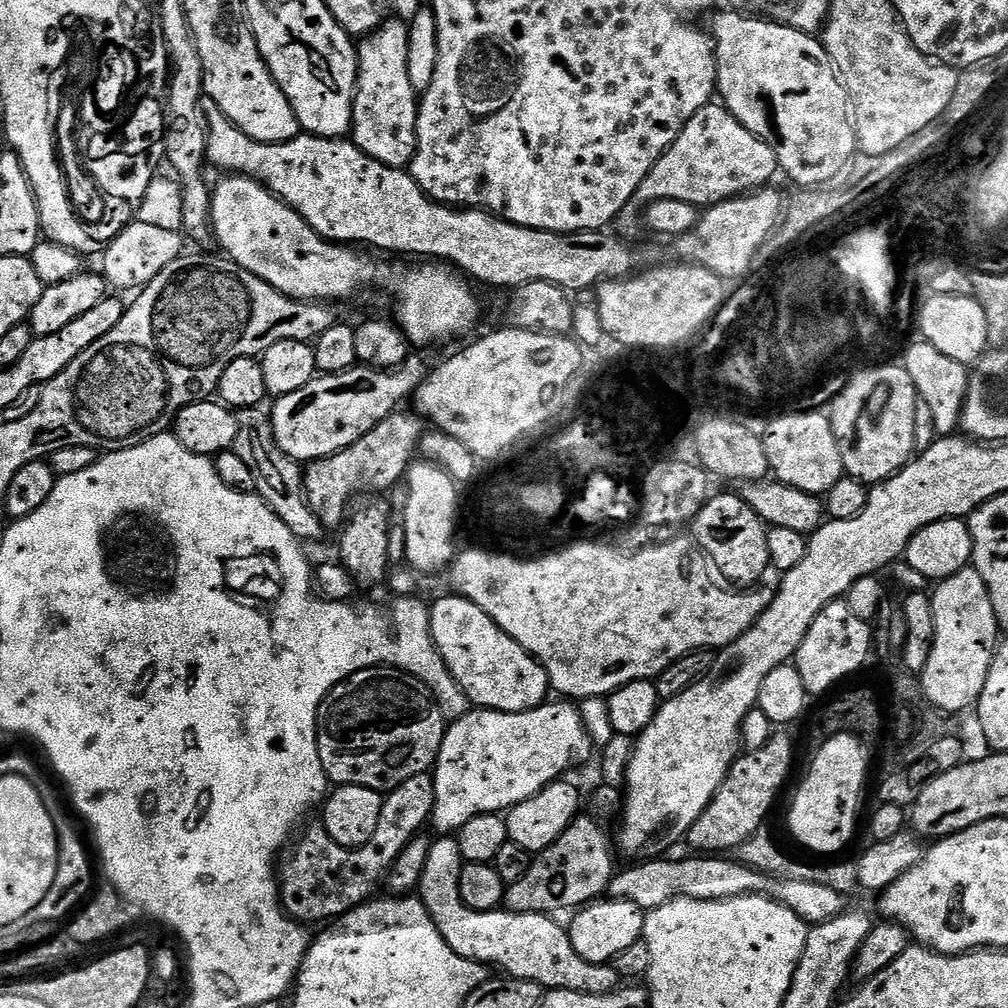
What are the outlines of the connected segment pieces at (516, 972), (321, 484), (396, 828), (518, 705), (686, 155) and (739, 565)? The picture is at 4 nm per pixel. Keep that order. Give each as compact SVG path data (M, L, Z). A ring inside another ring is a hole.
M444 834L433 839L430 850L426 854L426 862L418 889L420 900L426 906L434 926L438 926L438 934L442 934L442 938L450 946L450 950L454 950L467 960L477 960L480 964L487 964L493 969L501 968L504 971L501 973L507 974L511 979L538 982L545 990L570 990L571 992L601 996L610 994L621 987L622 977L616 973L616 969L611 963L591 964L586 962L586 958L582 958L576 953L568 937L567 927L556 921L559 919L543 912L510 912L507 910L475 912L470 910L470 906L466 906L466 902L462 902L460 897L460 875L465 863L466 861L460 856L460 847L456 844L455 835Z
M404 411L390 413L385 420L378 422L378 426L374 426L374 430L370 430L370 434L362 434L354 446L346 446L346 450L311 461L303 469L304 494L317 514L332 516L336 512L336 504L351 505L363 488L368 494L384 494L387 488L394 487L399 480L401 483L407 477L414 463L412 455L424 436L426 421L415 411Z
M424 773L408 778L387 793L378 830L374 830L374 838L361 848L343 848L322 826L305 827L304 837L291 845L292 853L288 857L285 855L278 864L278 895L284 911L292 919L312 926L315 920L335 921L357 904L365 903L379 884L381 887L398 854L402 854L413 837L419 835L423 824L429 821L433 806L432 776Z
M447 595L436 605L433 603L428 613L432 641L440 651L440 657L446 662L450 674L468 696L469 705L494 712L529 712L545 703L550 696L550 685L544 667L522 646L518 646L518 642L514 642L514 638L500 629L481 608L474 606L474 602L465 596Z
M709 102L684 124L676 141L654 162L650 174L642 178L635 203L647 206L659 200L673 200L711 206L765 187L777 172L775 152L770 145L746 130L723 103Z
M739 494L713 495L690 525L691 535L700 545L711 567L728 579L732 586L756 586L761 583L764 571L769 571L766 534L768 528L758 513Z

